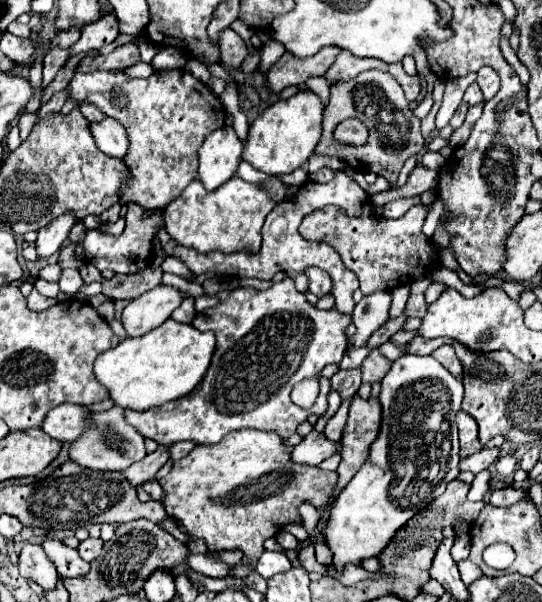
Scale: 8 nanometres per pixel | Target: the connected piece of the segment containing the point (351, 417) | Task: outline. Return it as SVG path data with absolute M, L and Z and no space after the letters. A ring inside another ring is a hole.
M354 396L352 398L352 404L350 404L350 412L348 412L348 420L346 420L346 426L342 430L342 450L340 450L340 466L336 470L338 474L338 482L336 482L336 488L332 492L332 496L328 498L328 506L324 508L322 516L320 516L320 522L318 526L324 526L324 522L328 522L328 510L330 506L336 502L336 496L340 496L340 492L344 490L344 486L350 482L350 478L358 472L358 468L364 464L364 456L368 456L368 446L374 442L374 438L378 436L378 430L380 430L380 420L382 420L382 408L380 408L380 402L376 398L370 398L370 400L362 400L360 396Z

